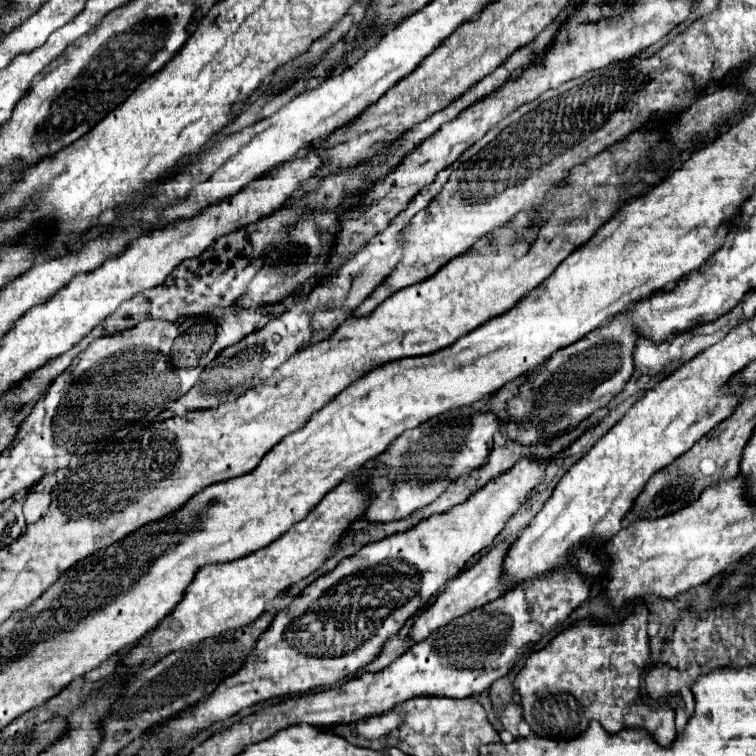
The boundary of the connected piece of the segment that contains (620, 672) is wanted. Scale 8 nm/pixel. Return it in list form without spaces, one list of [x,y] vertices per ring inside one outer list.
[[[640,603],[632,615],[614,621],[614,627],[606,621],[580,619],[526,659],[514,687],[520,693],[524,719],[534,733],[542,729],[544,735],[570,737],[584,731],[592,719],[616,717],[622,719],[624,727],[630,723],[648,729],[664,745],[674,741],[674,711],[668,705],[650,705],[638,697],[640,675],[646,669],[646,659],[650,659],[646,617],[648,607]]]

